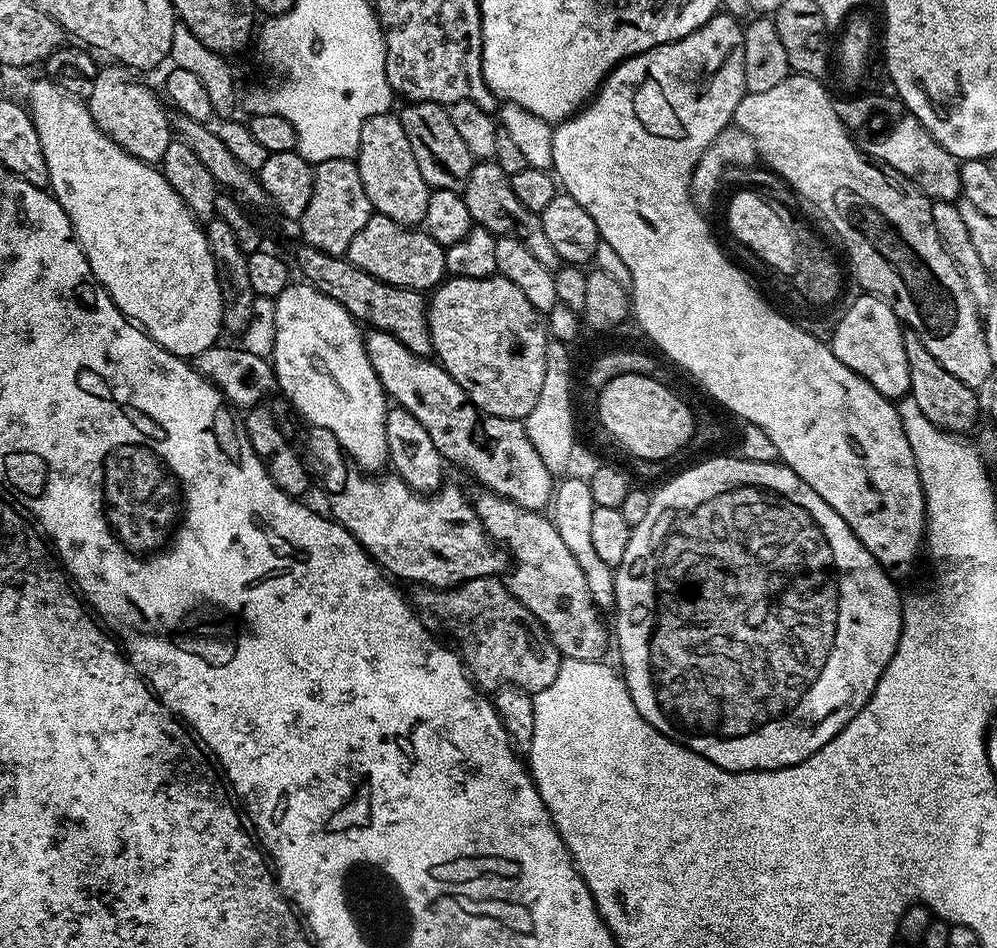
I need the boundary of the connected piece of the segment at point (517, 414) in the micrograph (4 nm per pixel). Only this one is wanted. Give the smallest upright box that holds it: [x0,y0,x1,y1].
[426,274,550,420]

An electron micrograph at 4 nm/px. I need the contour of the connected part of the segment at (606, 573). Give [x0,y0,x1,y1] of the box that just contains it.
[550,474,616,610]

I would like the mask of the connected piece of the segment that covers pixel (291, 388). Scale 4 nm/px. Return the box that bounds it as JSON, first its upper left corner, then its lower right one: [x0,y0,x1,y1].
[270,282,390,474]

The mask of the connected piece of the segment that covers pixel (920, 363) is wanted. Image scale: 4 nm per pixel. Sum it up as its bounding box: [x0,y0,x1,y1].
[904,331,981,434]

